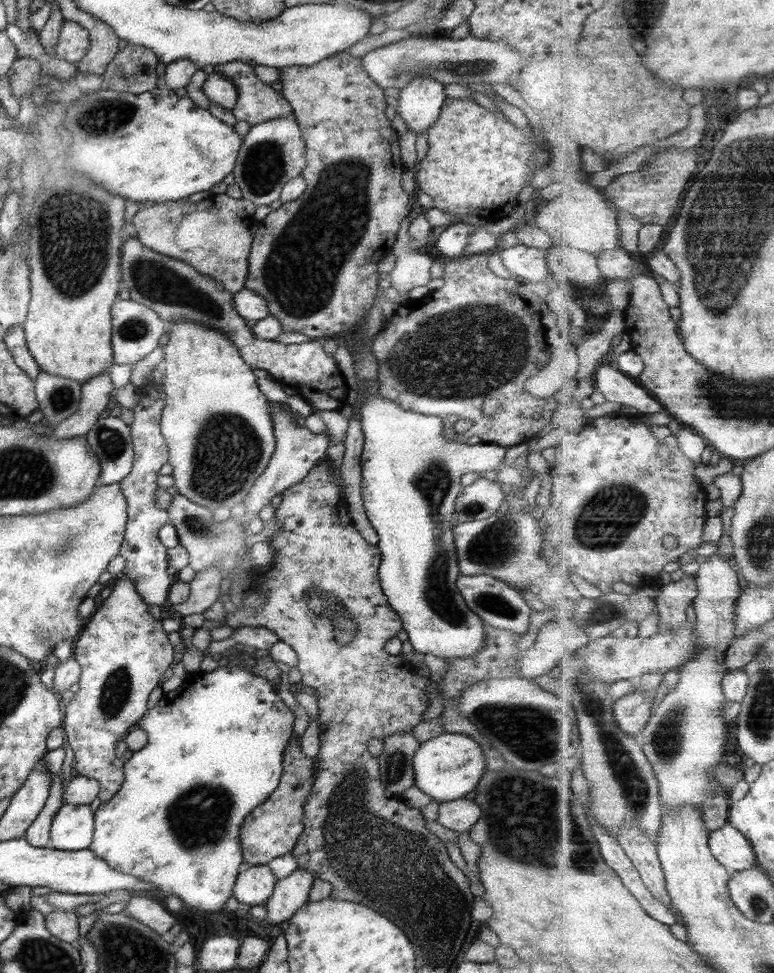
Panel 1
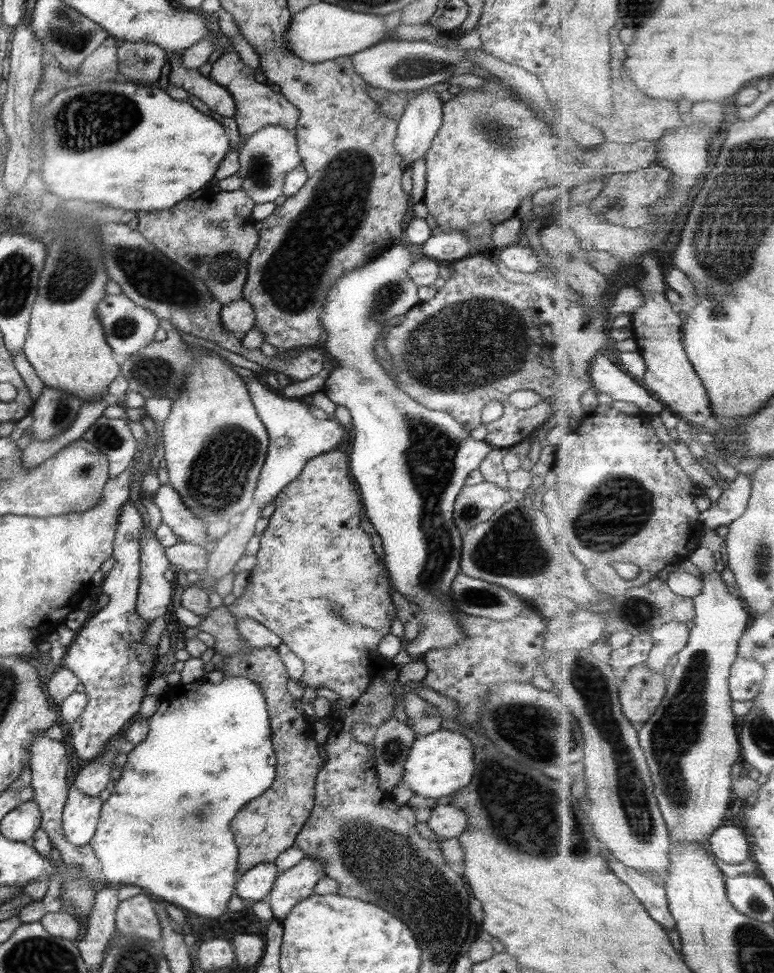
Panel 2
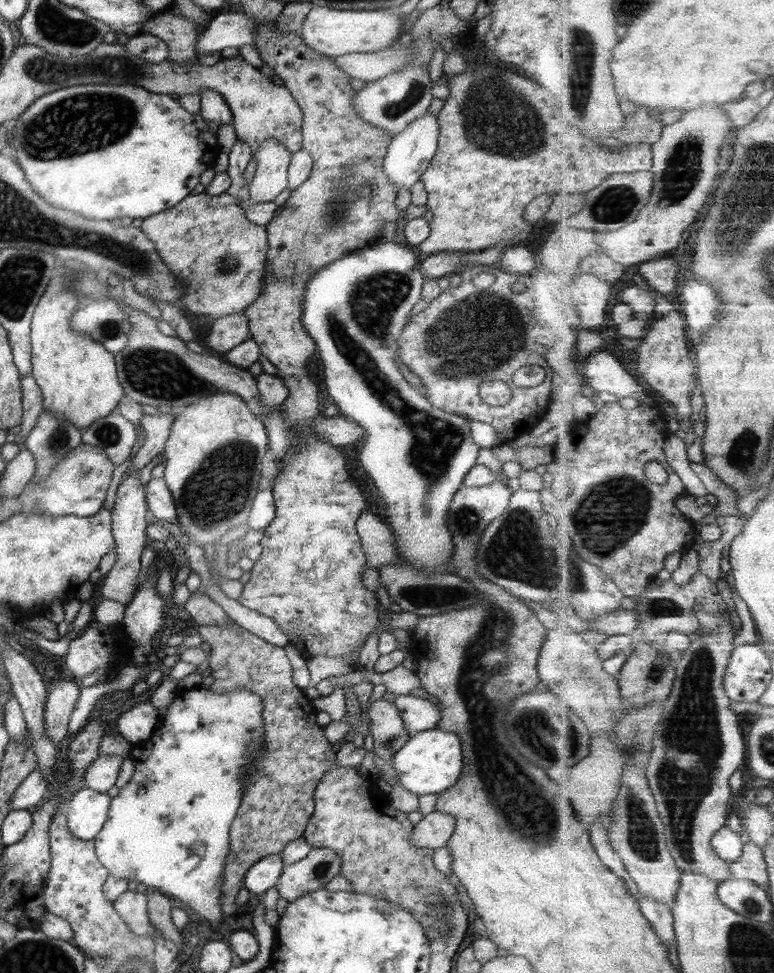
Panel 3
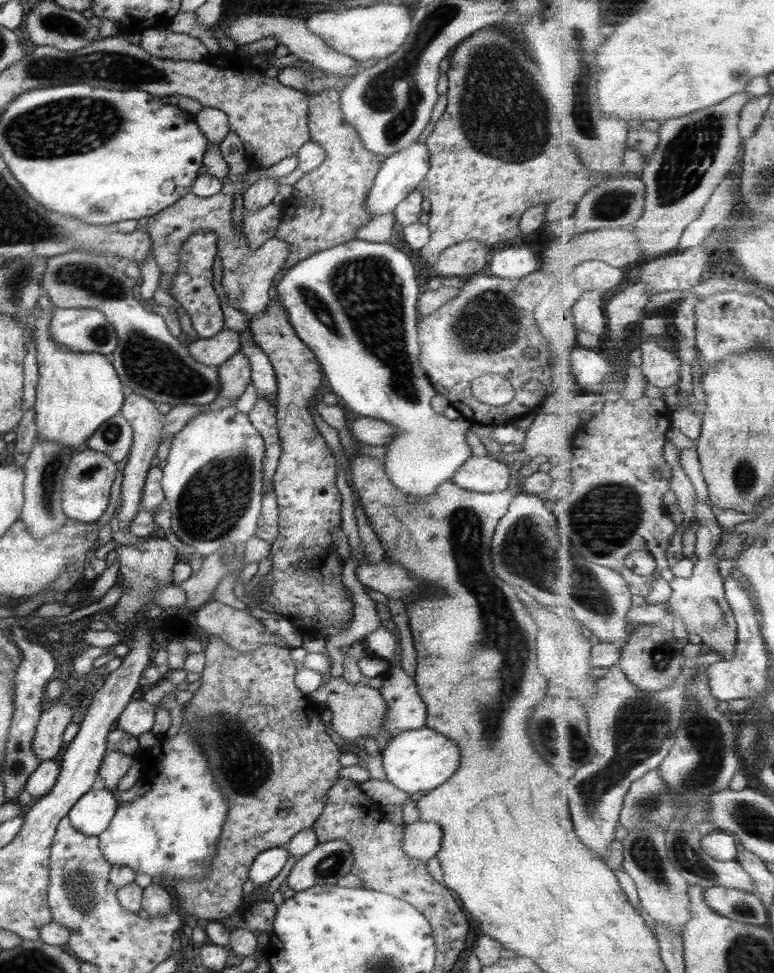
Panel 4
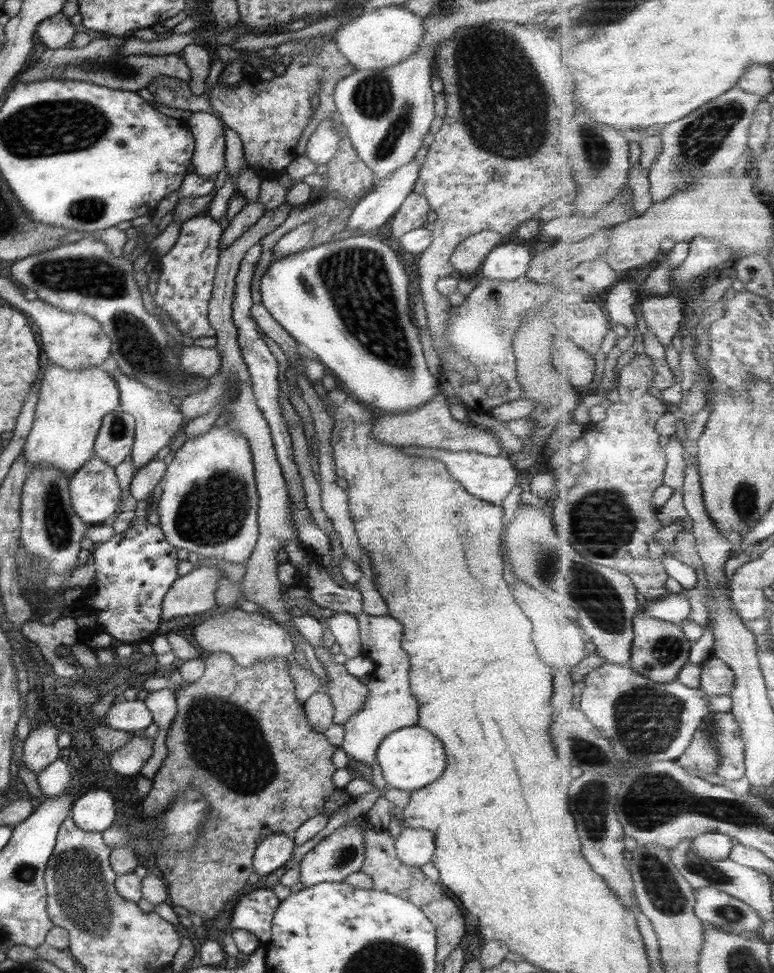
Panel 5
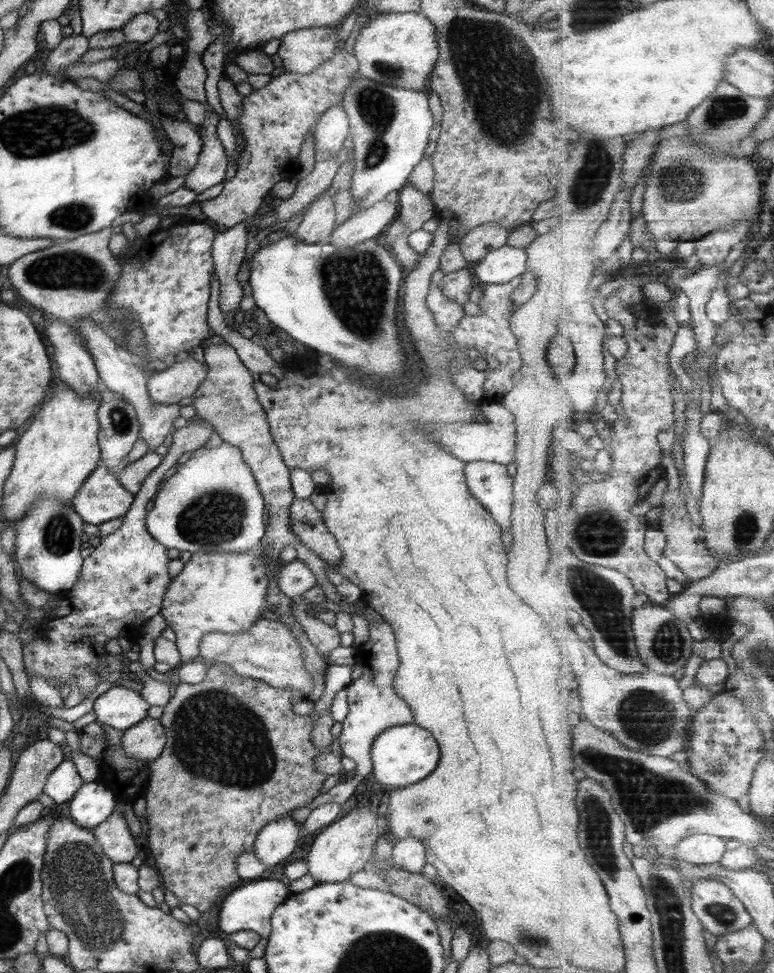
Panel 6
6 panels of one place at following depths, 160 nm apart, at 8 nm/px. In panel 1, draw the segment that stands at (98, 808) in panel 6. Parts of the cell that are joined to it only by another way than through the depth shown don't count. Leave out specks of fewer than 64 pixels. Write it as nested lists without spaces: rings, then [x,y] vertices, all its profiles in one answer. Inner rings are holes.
[[[62,804],[50,826],[50,844],[55,850],[87,849],[93,829],[94,812],[89,805]]]

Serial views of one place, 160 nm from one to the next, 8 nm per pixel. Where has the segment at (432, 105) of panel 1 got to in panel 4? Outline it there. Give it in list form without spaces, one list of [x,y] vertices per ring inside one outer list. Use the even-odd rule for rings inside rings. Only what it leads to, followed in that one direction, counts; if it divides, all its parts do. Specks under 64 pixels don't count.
[[[417,140],[403,150],[389,155],[382,162],[381,168],[377,171],[371,188],[366,194],[364,200],[365,211],[371,217],[392,213],[399,202],[411,191],[416,190],[416,186],[423,180],[423,177],[429,170],[429,165],[429,157],[425,145]]]

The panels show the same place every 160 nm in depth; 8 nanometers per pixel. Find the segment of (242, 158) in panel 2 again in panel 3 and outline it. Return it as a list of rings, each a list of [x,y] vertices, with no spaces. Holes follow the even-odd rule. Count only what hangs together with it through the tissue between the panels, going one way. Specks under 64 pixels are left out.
[[[272,138],[264,140],[253,151],[251,159],[254,160],[255,169],[248,186],[253,202],[272,204],[273,198],[286,188],[290,156],[290,152]]]

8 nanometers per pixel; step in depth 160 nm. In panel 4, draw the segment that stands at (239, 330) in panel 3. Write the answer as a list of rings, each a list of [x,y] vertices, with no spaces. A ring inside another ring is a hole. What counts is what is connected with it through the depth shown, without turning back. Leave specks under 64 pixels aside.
[[[224,327],[211,338],[201,338],[188,344],[189,356],[205,366],[219,366],[239,350],[239,335]]]

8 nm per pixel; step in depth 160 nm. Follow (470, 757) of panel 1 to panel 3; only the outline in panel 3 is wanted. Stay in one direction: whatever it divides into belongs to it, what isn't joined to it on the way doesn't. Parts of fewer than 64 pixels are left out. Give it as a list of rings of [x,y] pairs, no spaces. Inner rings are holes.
[[[437,728],[410,734],[408,741],[391,760],[396,780],[411,794],[437,794],[449,788],[459,778],[463,766],[461,743],[456,734]]]

